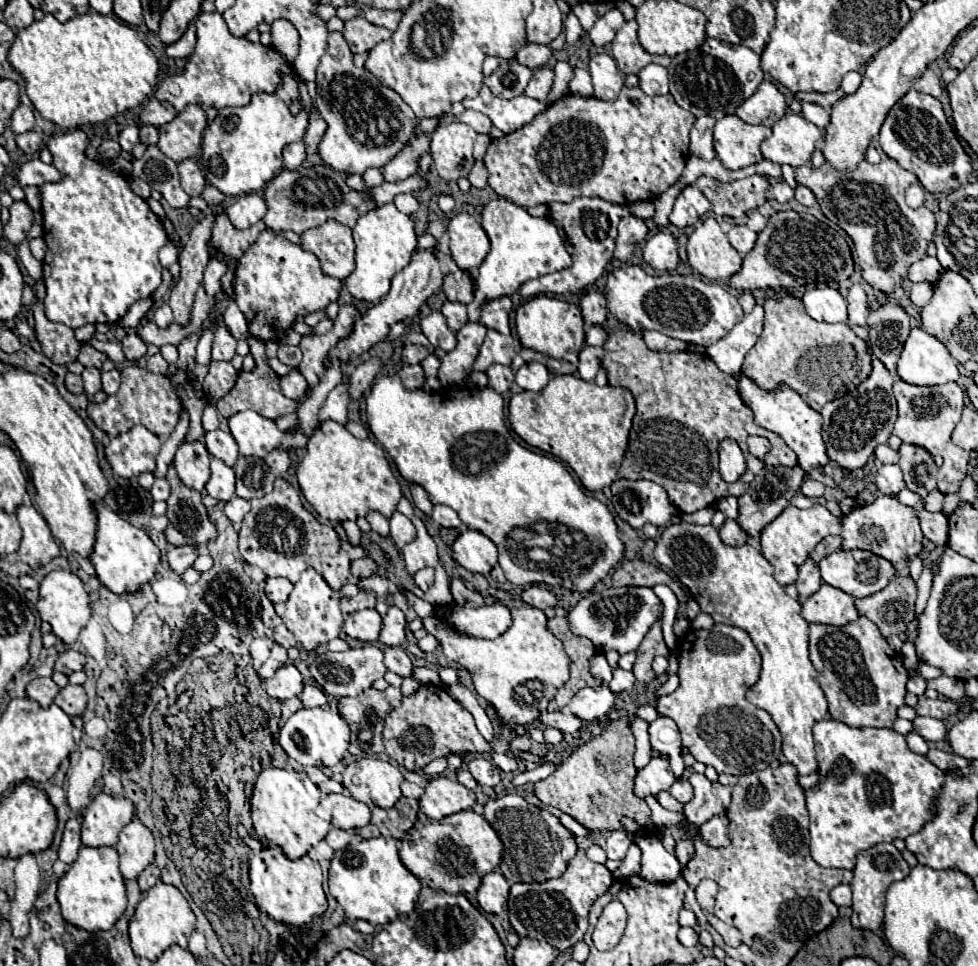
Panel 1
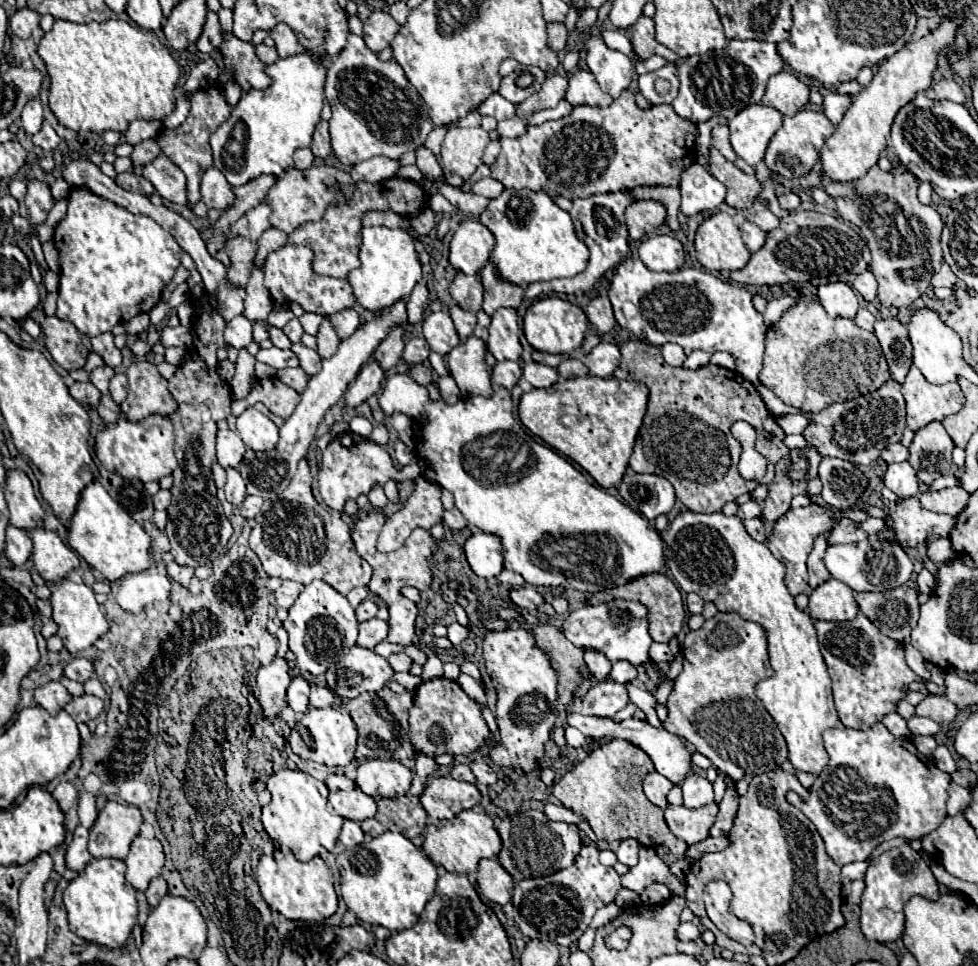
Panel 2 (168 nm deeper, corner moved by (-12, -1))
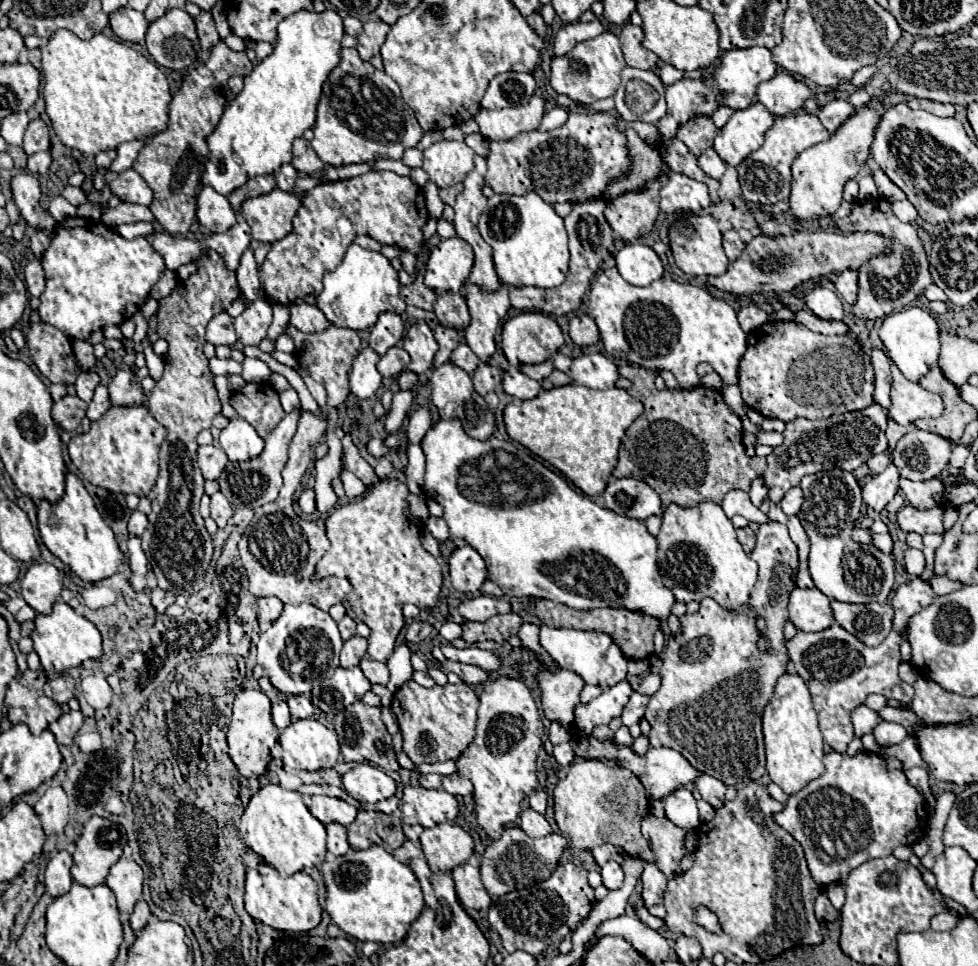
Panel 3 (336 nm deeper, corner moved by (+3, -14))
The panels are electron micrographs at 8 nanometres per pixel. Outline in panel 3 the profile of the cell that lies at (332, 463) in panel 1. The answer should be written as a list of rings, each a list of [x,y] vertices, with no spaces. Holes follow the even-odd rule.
[[[304,490],[298,498],[298,504],[302,508],[304,514],[312,514],[316,510],[316,502],[314,502],[314,490]]]

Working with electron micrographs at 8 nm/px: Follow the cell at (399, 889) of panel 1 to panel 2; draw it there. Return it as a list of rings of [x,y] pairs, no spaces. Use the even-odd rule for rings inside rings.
[[[387,831],[381,837],[351,847],[337,855],[337,865],[341,871],[341,897],[347,907],[361,921],[383,925],[391,931],[413,927],[435,893],[437,867],[401,833]]]

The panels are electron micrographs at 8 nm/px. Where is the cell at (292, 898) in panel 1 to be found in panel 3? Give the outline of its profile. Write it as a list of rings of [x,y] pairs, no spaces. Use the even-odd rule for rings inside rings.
[[[260,862],[256,870],[248,870],[246,874],[244,902],[248,914],[254,920],[260,920],[262,924],[268,924],[276,930],[309,932],[312,928],[316,928],[322,919],[322,908],[316,892],[318,886],[306,872],[282,878],[272,866]]]

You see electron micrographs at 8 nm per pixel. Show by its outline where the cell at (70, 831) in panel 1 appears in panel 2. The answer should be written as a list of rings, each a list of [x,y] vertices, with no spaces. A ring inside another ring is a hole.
[[[79,825],[73,833],[73,841],[67,847],[65,859],[67,859],[67,867],[73,871],[83,871],[85,865],[93,859],[93,855],[87,849],[87,829],[83,825]]]

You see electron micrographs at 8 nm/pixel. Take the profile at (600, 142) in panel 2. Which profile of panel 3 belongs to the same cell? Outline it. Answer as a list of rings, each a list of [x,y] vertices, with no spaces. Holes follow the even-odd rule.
[[[570,112],[568,120],[554,130],[548,132],[522,132],[506,142],[490,142],[490,154],[486,158],[488,172],[486,184],[498,194],[516,194],[522,196],[526,192],[536,192],[546,202],[586,202],[592,198],[600,198],[612,178],[626,176],[630,172],[630,156],[626,148],[626,136],[616,130],[616,118],[606,112]]]

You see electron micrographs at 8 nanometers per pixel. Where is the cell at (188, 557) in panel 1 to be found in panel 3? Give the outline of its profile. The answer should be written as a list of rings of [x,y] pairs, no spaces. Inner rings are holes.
[[[154,588],[152,594],[150,594],[150,600],[152,600],[152,606],[158,614],[164,614],[164,610],[174,602],[174,594],[170,592],[162,592],[160,588]]]

